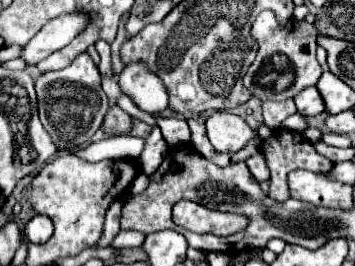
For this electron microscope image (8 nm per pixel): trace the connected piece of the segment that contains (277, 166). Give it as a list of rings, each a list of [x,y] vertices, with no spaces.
[[[276,128],[274,134],[262,142],[260,152],[266,158],[266,164],[270,168],[270,198],[277,202],[285,202],[290,198],[290,188],[288,188],[288,174],[292,170],[310,170],[310,172],[318,172],[318,174],[326,174],[332,170],[334,162],[320,156],[314,146],[300,134],[300,132],[292,132],[286,128]]]

